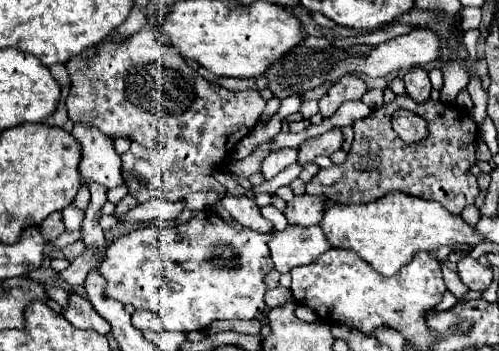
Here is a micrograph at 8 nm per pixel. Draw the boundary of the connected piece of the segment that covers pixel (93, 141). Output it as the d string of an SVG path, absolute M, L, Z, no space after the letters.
M75 123L71 135L81 143L81 163L79 173L83 181L95 181L107 189L119 187L121 177L121 157L117 155L113 141L99 129Z

